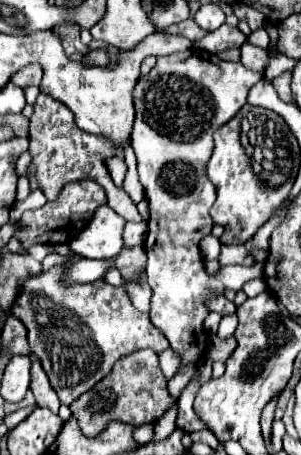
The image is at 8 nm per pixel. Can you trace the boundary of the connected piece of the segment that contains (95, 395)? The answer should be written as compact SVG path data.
M141 350L121 358L113 366L113 372L109 372L109 376L105 376L97 388L91 388L85 392L85 396L79 396L71 404L71 412L77 416L85 436L97 436L111 420L121 420L133 426L155 422L173 404L175 400L167 394L167 380L163 378L163 372L157 364L157 354Z

